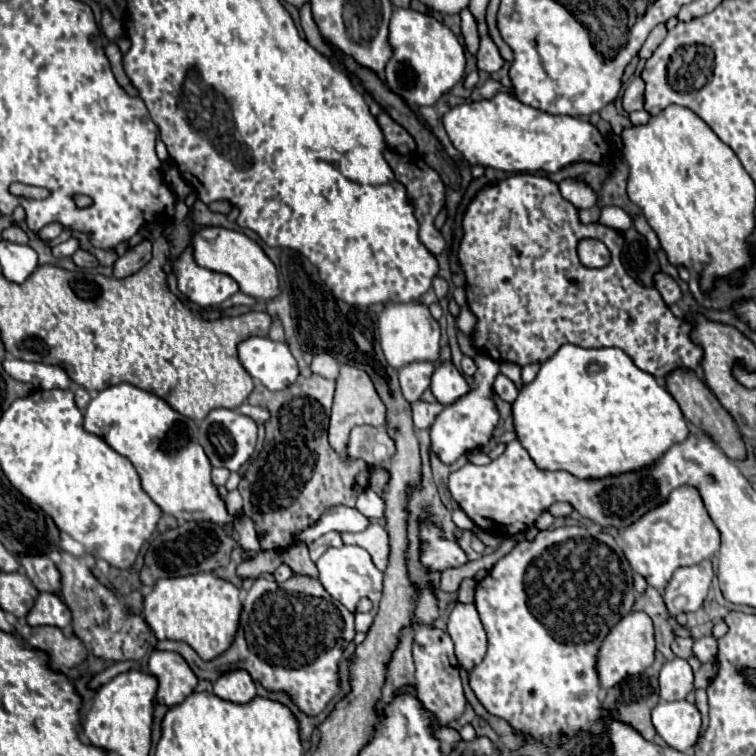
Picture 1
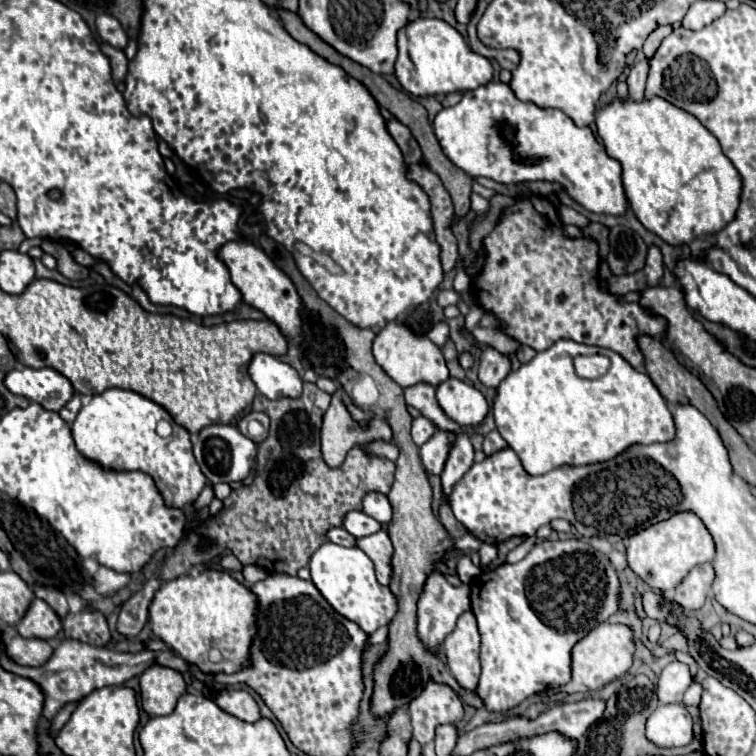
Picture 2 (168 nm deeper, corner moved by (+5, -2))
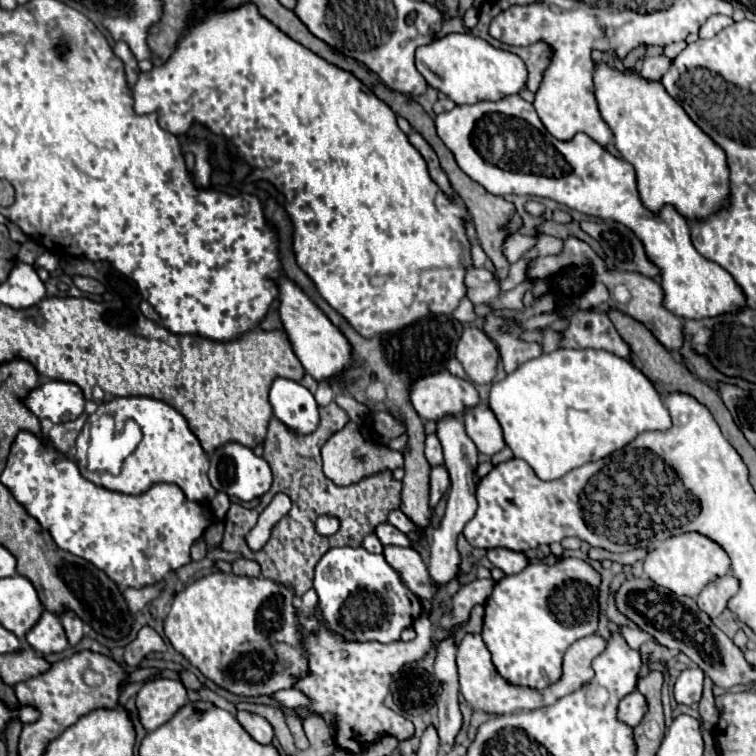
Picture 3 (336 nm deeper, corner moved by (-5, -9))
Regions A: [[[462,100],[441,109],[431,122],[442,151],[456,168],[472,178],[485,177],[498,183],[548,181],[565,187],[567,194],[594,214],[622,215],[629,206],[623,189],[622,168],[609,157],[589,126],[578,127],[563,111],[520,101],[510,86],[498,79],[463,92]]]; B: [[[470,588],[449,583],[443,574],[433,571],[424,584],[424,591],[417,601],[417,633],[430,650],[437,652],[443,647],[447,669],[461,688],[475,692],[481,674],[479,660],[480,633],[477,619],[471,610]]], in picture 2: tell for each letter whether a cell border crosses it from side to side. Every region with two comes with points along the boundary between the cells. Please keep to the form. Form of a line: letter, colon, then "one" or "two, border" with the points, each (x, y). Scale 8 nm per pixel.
A: one
B: two, border (470, 610), (465, 610), (457, 618), (453, 628), (443, 638), (442, 646)

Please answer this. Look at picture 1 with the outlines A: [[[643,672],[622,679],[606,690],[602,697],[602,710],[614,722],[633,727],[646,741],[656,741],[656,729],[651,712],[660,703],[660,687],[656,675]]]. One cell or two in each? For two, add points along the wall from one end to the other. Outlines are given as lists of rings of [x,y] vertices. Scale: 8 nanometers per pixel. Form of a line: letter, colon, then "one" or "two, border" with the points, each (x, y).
A: one

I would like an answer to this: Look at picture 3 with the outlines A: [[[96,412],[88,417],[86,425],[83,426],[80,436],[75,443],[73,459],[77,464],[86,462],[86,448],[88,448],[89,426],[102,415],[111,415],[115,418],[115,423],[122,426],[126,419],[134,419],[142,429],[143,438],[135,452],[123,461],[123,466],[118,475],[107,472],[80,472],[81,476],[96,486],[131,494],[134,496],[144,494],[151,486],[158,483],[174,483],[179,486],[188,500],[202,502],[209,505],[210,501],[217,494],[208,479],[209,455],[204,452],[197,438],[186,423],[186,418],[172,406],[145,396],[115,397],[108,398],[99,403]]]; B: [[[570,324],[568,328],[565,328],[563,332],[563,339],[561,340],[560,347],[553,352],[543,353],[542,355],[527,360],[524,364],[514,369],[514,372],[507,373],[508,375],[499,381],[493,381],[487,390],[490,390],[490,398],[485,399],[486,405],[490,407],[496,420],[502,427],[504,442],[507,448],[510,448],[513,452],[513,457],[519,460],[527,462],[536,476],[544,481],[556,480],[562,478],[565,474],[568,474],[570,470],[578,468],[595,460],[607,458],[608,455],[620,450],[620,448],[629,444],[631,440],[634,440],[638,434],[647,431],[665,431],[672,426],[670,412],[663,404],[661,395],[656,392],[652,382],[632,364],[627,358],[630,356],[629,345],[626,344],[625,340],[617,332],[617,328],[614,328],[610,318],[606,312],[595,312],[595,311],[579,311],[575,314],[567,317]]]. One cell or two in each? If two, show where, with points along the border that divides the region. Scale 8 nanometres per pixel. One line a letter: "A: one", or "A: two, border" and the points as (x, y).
A: one
B: two, border (560, 347), (605, 349), (626, 359)

